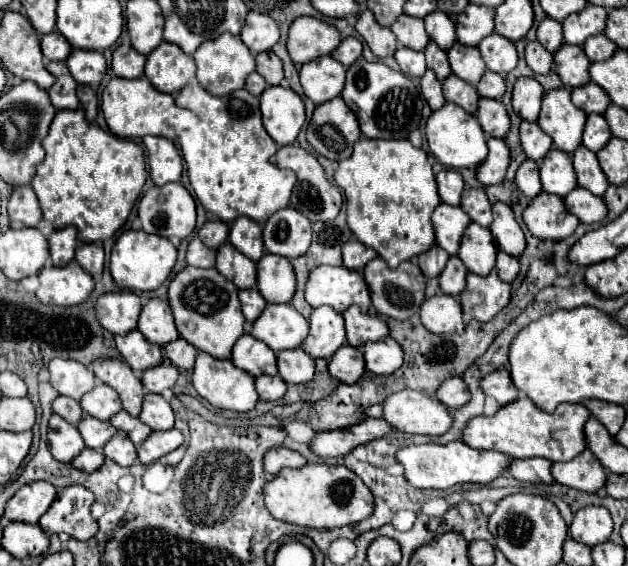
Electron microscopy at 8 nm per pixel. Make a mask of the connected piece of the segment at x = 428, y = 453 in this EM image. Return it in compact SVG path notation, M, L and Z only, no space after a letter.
M462 440L450 442L446 446L440 446L440 444L406 446L396 452L396 460L404 466L404 478L418 490L428 490L428 488L446 490L454 484L464 484L464 482L488 484L506 470L506 464L510 464L510 458L502 456L502 452L474 450L462 444Z

